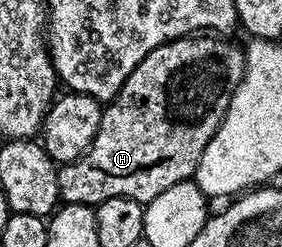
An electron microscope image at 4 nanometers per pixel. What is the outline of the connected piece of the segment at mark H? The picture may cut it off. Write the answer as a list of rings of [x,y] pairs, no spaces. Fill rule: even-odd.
[[[213,33],[185,35],[181,39],[173,39],[170,43],[159,45],[159,49],[151,49],[151,53],[147,53],[147,57],[143,57],[143,61],[139,61],[139,65],[135,65],[131,77],[127,77],[127,81],[123,81],[123,85],[116,97],[108,100],[107,106],[101,113],[99,133],[95,137],[93,144],[87,149],[87,153],[83,153],[83,157],[79,157],[74,163],[62,163],[58,166],[57,180],[59,181],[59,193],[61,194],[60,202],[62,204],[87,203],[96,205],[107,201],[111,197],[127,197],[144,205],[150,203],[155,197],[159,197],[159,193],[171,189],[171,185],[179,185],[192,180],[196,173],[196,166],[199,165],[199,159],[202,157],[207,143],[211,141],[219,129],[224,115],[227,113],[228,106],[231,104],[232,94],[235,93],[236,87],[244,79],[245,66],[244,50],[241,47],[237,48],[229,40],[229,37],[218,37]]]

